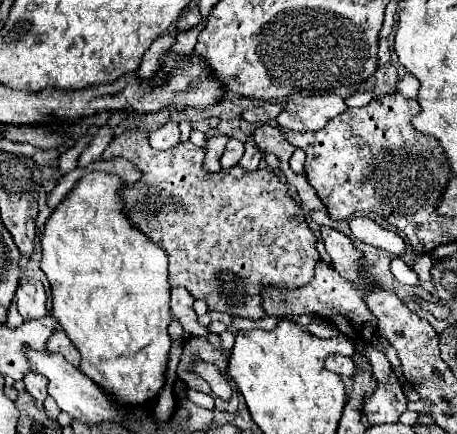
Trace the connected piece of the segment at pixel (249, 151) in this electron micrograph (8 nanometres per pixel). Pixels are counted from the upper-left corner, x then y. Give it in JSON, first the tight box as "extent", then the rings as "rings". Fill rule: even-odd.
{"extent":[240,144,262,170],"rings":[[[246,144],[246,152],[240,160],[240,164],[246,168],[246,170],[256,170],[260,166],[260,160],[262,160],[262,152],[254,146],[254,144]]]}

